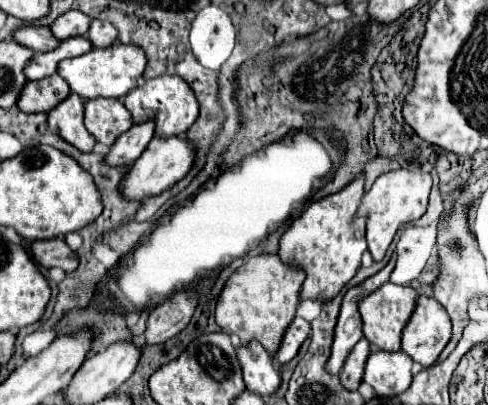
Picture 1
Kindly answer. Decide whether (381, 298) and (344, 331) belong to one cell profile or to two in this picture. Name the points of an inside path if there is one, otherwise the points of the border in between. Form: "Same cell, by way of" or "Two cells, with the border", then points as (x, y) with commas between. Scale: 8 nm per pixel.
Two cells, with the border (363, 337), (358, 303), (364, 297), (367, 297), (367, 294), (374, 292), (377, 288), (390, 281)

